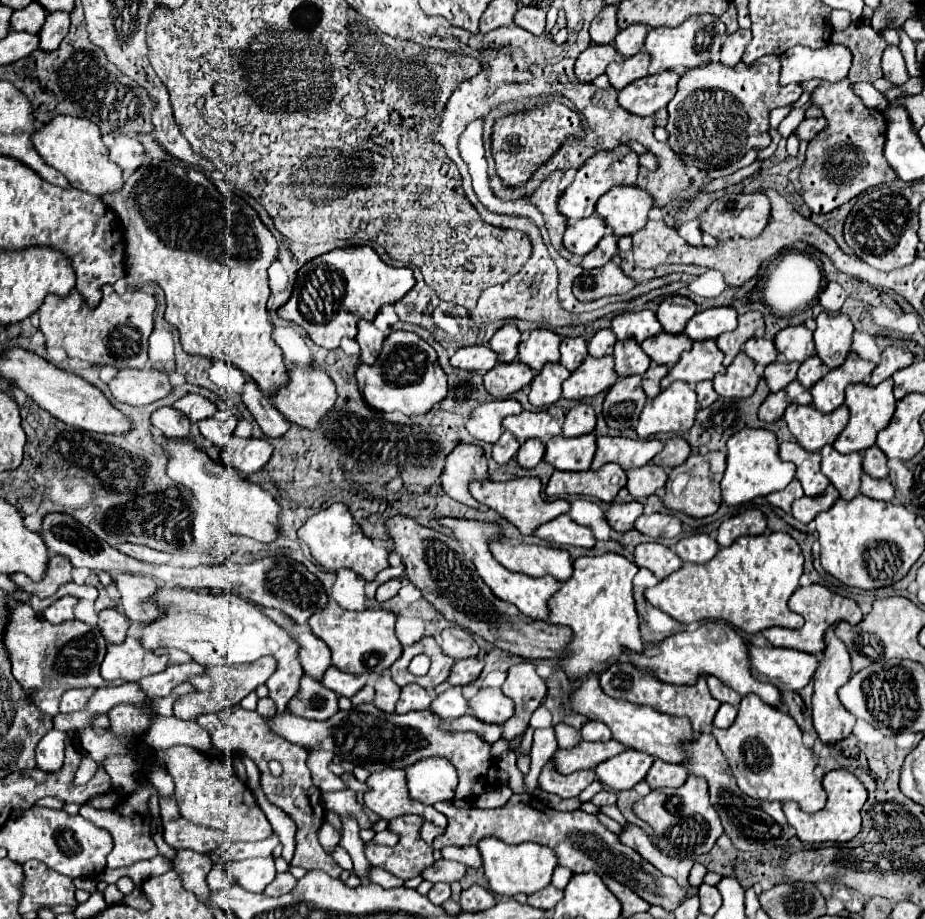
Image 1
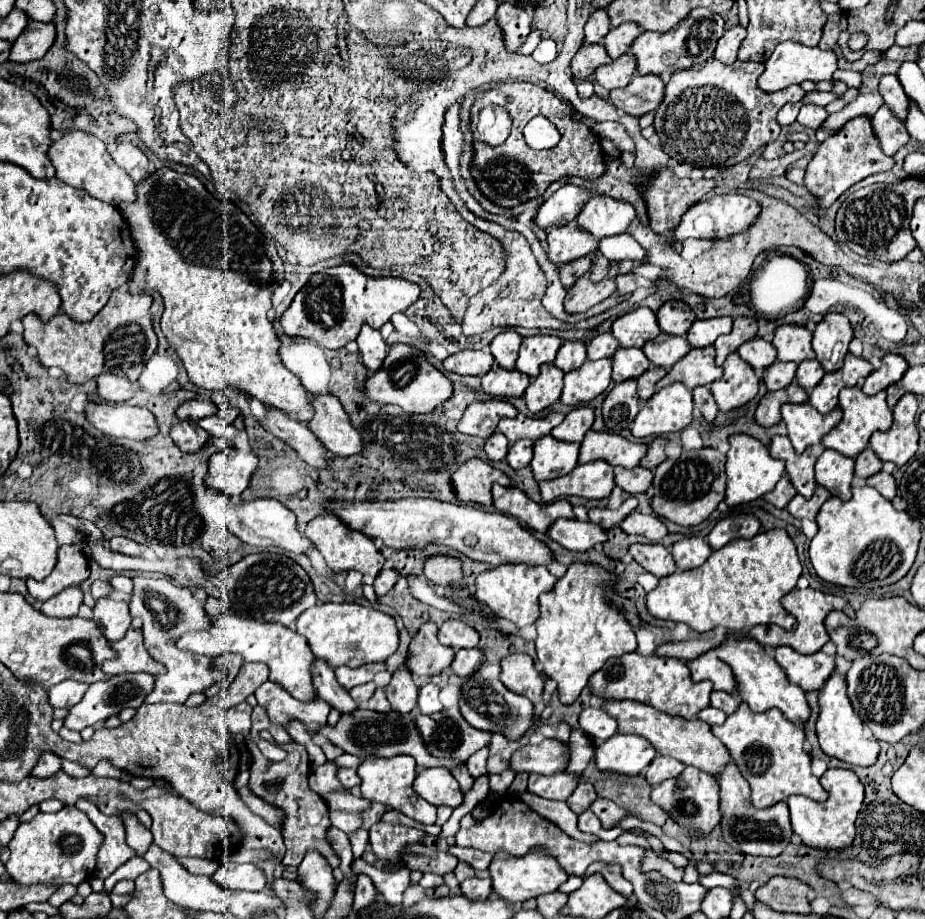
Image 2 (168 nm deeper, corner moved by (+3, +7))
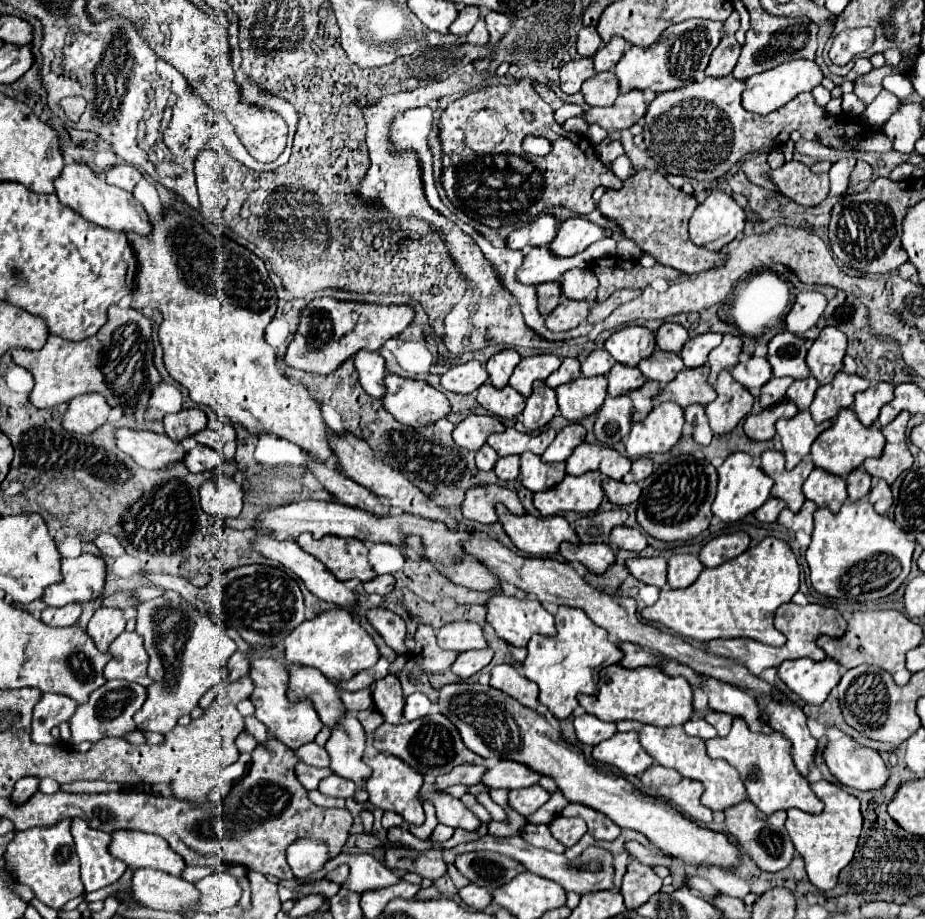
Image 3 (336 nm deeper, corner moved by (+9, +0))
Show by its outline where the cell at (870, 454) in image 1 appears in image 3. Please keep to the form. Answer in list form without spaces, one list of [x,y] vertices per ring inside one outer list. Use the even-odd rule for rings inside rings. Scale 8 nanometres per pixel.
[[[859,466],[859,468],[855,468],[847,478],[845,478],[845,482],[847,482],[847,494],[849,494],[849,502],[853,502],[853,500],[861,500],[861,498],[865,498],[867,494],[869,494],[869,490],[871,490],[871,476]]]

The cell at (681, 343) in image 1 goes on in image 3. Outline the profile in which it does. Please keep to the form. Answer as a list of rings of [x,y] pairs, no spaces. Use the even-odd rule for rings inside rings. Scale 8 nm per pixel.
[[[655,350],[653,356],[639,362],[639,370],[643,372],[643,376],[647,380],[657,380],[661,384],[673,380],[681,368],[685,368],[685,364],[679,358],[679,354],[663,352],[663,350]]]

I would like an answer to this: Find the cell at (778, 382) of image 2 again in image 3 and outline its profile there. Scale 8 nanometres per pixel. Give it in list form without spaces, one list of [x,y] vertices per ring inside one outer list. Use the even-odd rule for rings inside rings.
[[[773,376],[773,378],[761,388],[761,398],[759,398],[761,408],[771,408],[771,406],[775,406],[777,402],[781,402],[781,400],[785,398],[785,390],[787,390],[787,386],[789,386],[791,382],[793,382],[793,380],[789,380],[789,378],[777,378],[777,376]]]

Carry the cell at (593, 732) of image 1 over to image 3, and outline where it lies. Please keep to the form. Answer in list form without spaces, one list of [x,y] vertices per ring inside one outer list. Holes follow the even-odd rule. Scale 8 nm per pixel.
[[[587,712],[575,716],[573,726],[575,726],[577,740],[583,744],[589,744],[589,746],[597,746],[599,742],[611,738],[617,732],[615,722],[597,720],[597,716],[589,716]]]

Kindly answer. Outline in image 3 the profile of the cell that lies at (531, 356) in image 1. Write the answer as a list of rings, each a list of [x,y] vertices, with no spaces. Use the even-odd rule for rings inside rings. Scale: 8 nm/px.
[[[535,354],[529,358],[521,358],[517,368],[511,374],[509,384],[523,396],[529,396],[531,384],[535,380],[545,380],[553,370],[557,370],[561,358],[555,354]]]

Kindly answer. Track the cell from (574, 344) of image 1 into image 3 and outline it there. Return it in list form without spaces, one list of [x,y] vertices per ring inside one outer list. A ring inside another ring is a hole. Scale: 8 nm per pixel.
[[[563,358],[561,366],[545,380],[545,384],[557,388],[559,384],[567,384],[579,376],[581,376],[581,362],[577,358]]]

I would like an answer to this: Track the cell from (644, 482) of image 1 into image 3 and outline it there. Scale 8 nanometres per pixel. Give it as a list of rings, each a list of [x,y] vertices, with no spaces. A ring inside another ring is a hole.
[[[607,476],[603,478],[603,490],[605,490],[605,496],[607,496],[613,504],[617,504],[617,506],[631,504],[631,502],[635,502],[635,500],[641,496],[641,488],[639,488],[637,482],[625,484],[625,482],[609,480]]]

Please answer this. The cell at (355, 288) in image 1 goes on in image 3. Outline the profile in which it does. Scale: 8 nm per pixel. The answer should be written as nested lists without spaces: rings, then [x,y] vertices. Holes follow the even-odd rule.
[[[313,298],[307,302],[307,306],[301,310],[299,316],[299,328],[293,336],[293,340],[287,346],[287,354],[285,354],[285,362],[293,368],[301,368],[307,372],[317,372],[317,374],[329,374],[333,370],[337,370],[341,366],[341,362],[345,362],[351,354],[359,352],[361,348],[365,350],[377,350],[385,340],[399,336],[405,326],[413,320],[415,312],[409,304],[367,304],[367,302],[351,302],[351,300],[337,300],[337,298]]]

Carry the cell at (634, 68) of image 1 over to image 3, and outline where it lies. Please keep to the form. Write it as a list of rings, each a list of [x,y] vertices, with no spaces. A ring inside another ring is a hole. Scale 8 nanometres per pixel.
[[[613,70],[595,74],[583,84],[585,102],[591,106],[611,106],[619,96],[619,84]]]

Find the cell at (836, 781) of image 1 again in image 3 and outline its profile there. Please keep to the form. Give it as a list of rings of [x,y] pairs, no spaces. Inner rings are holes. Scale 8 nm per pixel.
[[[819,780],[819,782],[811,784],[811,790],[815,792],[817,798],[821,798],[825,802],[823,812],[805,814],[799,808],[789,808],[785,828],[795,844],[795,850],[805,860],[809,880],[819,890],[831,890],[837,884],[837,874],[841,872],[841,868],[845,868],[853,858],[859,834],[861,834],[863,818],[859,812],[859,800],[853,794],[845,792],[841,786],[831,784],[827,780]]]

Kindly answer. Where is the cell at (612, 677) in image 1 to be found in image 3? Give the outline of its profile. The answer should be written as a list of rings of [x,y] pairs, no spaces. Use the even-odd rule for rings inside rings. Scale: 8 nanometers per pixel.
[[[613,664],[601,670],[597,694],[581,694],[579,706],[605,722],[637,720],[643,724],[669,728],[681,726],[693,716],[693,690],[685,678],[667,676],[661,668],[623,668],[621,664]]]

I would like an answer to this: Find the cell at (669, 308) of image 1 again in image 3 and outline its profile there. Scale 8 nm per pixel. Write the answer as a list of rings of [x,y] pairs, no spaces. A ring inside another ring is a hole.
[[[665,322],[657,330],[657,346],[665,352],[679,352],[687,342],[687,338],[689,338],[689,332],[681,324]]]

